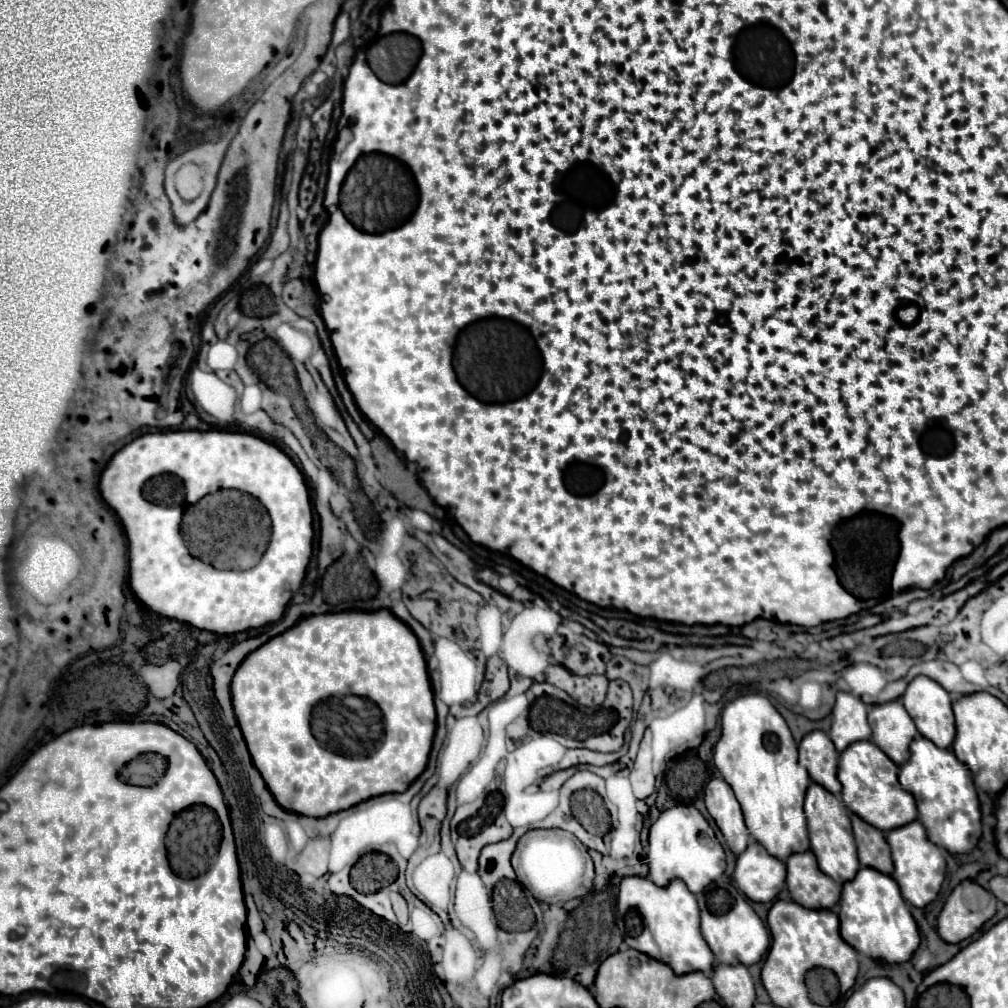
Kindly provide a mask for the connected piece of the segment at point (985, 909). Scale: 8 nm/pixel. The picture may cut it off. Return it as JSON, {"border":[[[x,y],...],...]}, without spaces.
{"border":[[[973,880],[959,882],[937,918],[937,934],[949,944],[973,936],[995,916],[995,904],[995,896]]]}

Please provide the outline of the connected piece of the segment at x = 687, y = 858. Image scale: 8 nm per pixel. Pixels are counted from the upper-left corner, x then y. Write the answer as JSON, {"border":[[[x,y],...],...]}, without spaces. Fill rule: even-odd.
{"border":[[[677,804],[659,814],[649,830],[649,876],[657,886],[681,878],[693,894],[725,872],[725,852],[705,816],[693,804]]]}

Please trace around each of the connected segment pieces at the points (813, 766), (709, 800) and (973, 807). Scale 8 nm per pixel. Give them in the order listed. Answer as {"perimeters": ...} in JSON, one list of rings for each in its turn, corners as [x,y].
{"perimeters":[[[[815,730],[803,736],[799,744],[799,764],[807,768],[813,782],[821,784],[835,796],[841,794],[841,784],[837,780],[837,758],[839,752],[833,750],[833,742],[825,732]]],[[[713,778],[705,786],[705,804],[727,840],[727,846],[735,856],[739,856],[749,842],[749,830],[743,822],[739,802],[723,778]]],[[[915,736],[909,746],[909,760],[899,768],[899,784],[913,794],[919,810],[919,820],[929,832],[933,844],[951,854],[965,854],[973,850],[981,838],[981,810],[973,784],[973,776],[951,750],[937,748],[923,736]]]]}

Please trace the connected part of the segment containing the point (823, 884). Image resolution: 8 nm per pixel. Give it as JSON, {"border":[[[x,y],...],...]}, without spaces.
{"border":[[[811,850],[787,858],[787,888],[797,904],[813,910],[833,908],[841,896],[841,886],[817,868]]]}

